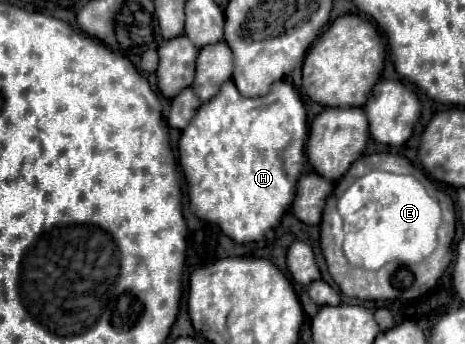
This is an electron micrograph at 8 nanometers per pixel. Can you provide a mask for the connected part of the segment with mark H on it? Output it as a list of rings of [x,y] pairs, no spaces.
[[[232,80],[224,82],[220,92],[200,106],[178,142],[180,166],[190,188],[190,210],[200,220],[218,224],[226,236],[240,244],[262,240],[270,228],[280,224],[294,198],[294,186],[304,168],[304,140],[306,110],[292,84],[280,80],[266,96],[246,98],[238,92]]]

